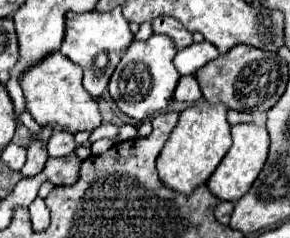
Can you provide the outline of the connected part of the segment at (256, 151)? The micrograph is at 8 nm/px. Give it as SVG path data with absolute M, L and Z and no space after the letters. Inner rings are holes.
M236 124L232 126L232 148L222 158L218 168L212 172L206 186L212 190L216 198L236 202L240 196L248 192L252 182L258 178L266 162L266 156L268 156L268 130L258 124Z

